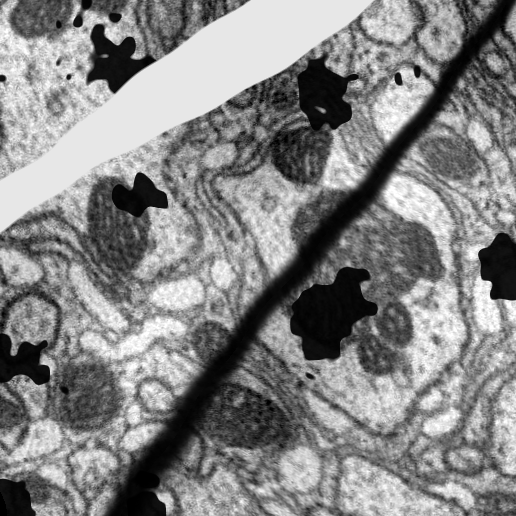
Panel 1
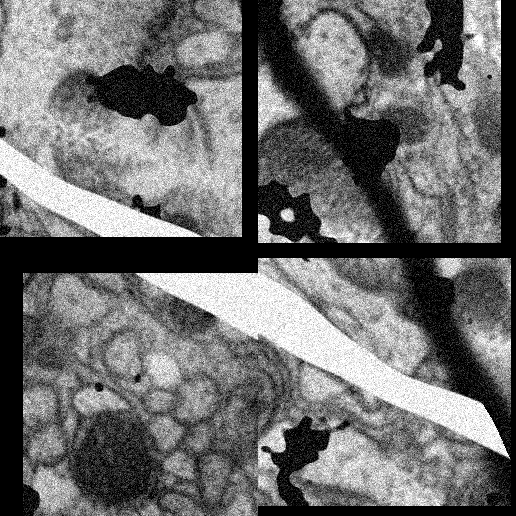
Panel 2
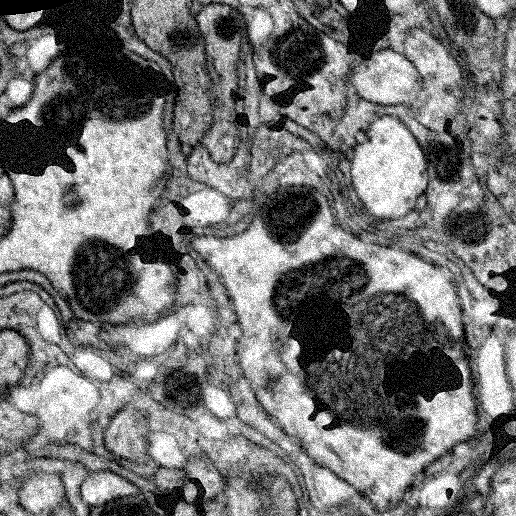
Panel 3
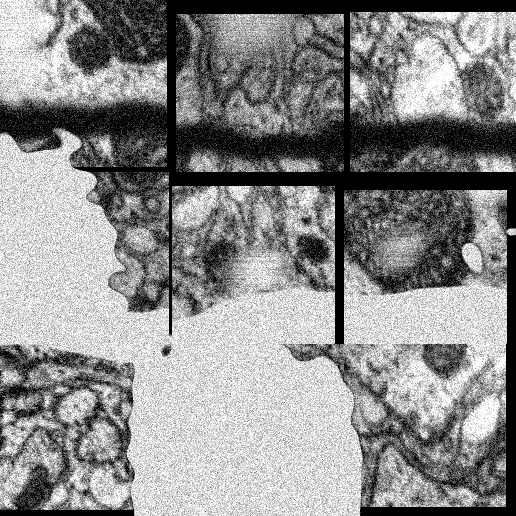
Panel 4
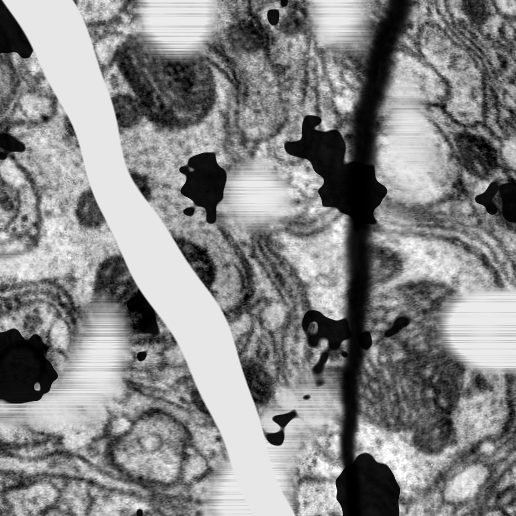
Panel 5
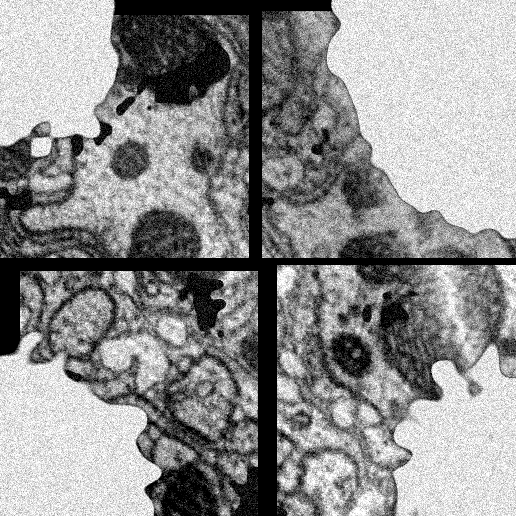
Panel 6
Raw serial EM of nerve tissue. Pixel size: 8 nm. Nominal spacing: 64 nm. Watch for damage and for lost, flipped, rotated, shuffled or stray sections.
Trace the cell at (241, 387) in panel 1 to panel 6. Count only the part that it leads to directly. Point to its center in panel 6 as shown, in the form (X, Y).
(329, 478)

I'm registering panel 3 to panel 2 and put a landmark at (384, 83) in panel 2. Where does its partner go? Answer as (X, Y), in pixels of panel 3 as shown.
(442, 188)

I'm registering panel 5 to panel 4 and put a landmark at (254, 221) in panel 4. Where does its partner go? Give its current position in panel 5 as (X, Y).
(283, 350)

